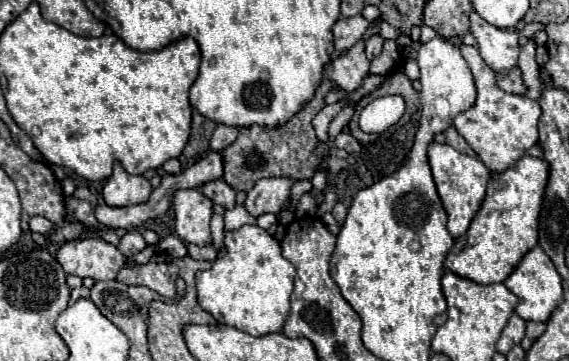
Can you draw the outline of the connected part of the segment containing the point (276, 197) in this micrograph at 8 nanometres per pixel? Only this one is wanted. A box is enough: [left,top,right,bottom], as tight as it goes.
[244,176,294,216]

